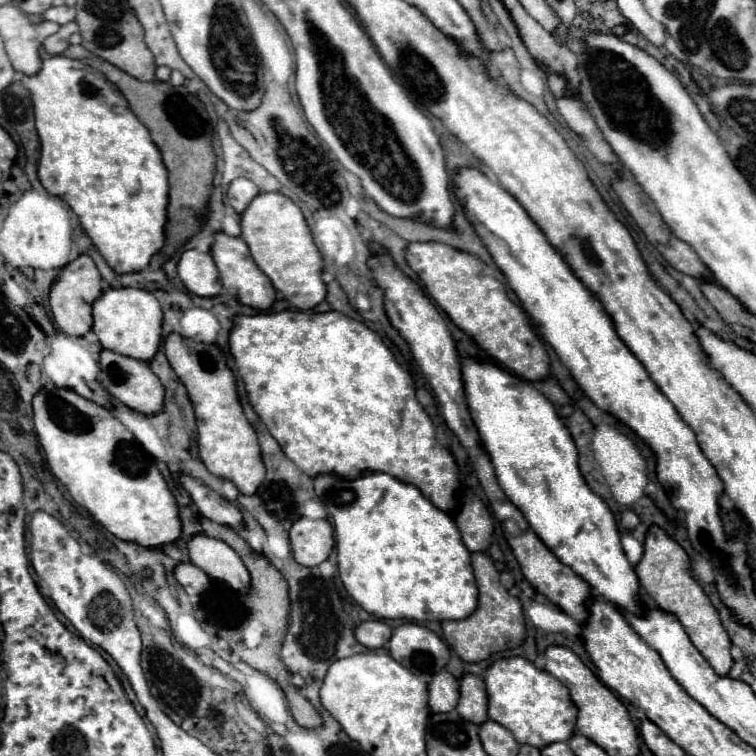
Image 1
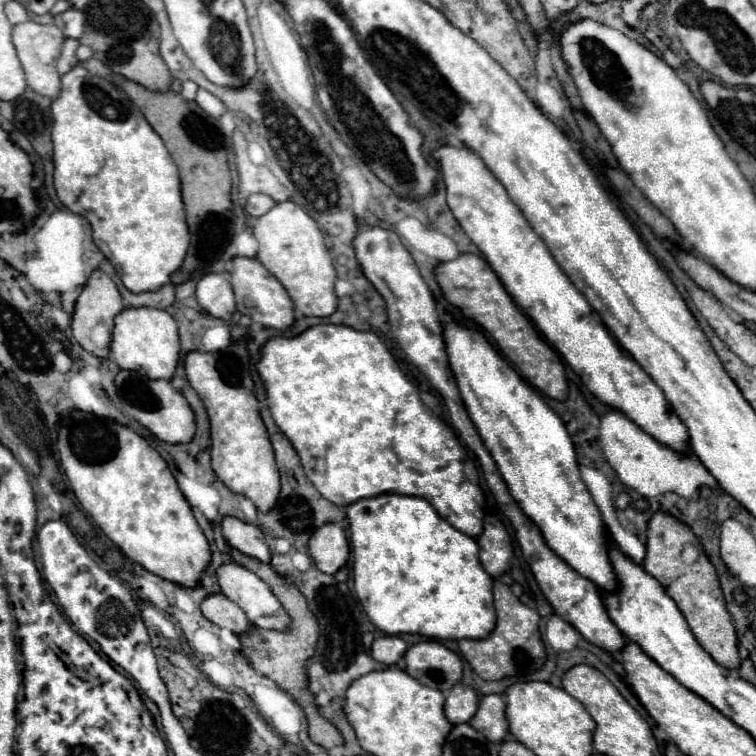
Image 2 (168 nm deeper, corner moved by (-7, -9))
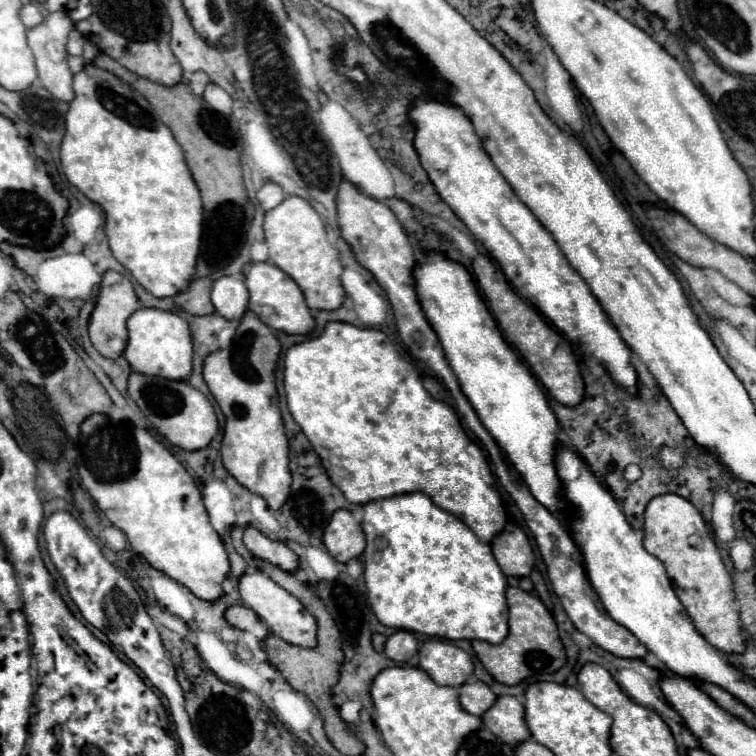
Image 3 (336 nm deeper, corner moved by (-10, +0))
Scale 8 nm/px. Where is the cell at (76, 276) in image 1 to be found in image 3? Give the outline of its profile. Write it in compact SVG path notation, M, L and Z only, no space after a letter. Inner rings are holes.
M108 270L104 272L102 276L102 284L100 284L100 292L98 292L98 300L96 300L96 306L90 314L90 324L88 324L88 334L90 334L90 340L94 344L94 348L106 356L106 358L118 358L126 346L126 338L128 338L128 332L126 332L126 320L128 316L140 308L140 302L136 298L136 292L132 288L132 282L114 272L114 270Z

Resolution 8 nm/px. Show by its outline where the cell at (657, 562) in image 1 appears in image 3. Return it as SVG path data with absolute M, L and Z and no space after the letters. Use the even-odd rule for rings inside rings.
M662 494L652 498L644 514L644 548L656 556L674 586L676 596L682 606L690 614L696 630L718 650L726 654L742 654L746 650L742 632L740 632L740 616L738 606L734 602L732 578L718 554L714 540L710 538L708 526L702 520L700 512L684 498L676 494ZM698 534L704 542L702 548L694 548L688 544L688 538Z

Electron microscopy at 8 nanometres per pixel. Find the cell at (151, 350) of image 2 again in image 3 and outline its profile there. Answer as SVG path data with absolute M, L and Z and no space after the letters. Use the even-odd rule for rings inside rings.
M140 308L128 318L128 342L124 348L124 358L132 370L162 376L168 380L186 380L192 370L192 338L188 322L168 310L160 308Z

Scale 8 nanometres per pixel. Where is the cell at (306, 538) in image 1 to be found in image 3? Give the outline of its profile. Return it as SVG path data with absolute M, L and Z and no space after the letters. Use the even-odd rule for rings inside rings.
M348 510L332 514L324 530L324 546L336 562L348 562L364 552L364 532Z

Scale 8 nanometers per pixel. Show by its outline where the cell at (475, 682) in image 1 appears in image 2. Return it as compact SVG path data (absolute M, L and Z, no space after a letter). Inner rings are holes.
M485 695L479 701L479 711L469 725L481 731L491 743L503 743L509 737L509 723L505 719L505 701L501 695Z

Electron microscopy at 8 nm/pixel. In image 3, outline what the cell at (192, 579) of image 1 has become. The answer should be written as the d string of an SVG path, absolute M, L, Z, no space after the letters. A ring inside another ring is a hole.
M234 604L224 612L224 618L230 626L240 628L240 630L248 630L252 632L258 640L264 640L268 636L268 626L264 624L264 620L260 620L256 616L254 610L250 610L244 604Z

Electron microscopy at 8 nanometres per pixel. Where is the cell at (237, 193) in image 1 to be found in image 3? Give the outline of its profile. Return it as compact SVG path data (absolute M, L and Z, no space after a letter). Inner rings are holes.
M266 182L266 184L258 190L256 198L258 198L262 210L270 210L270 208L278 206L278 204L286 198L286 194L284 194L284 190L282 190L278 184L274 184L274 182Z

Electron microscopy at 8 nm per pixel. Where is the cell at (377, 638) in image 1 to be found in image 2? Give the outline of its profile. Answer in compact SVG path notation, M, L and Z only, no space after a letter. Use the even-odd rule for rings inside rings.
M395 635L377 637L373 641L373 647L371 647L373 659L377 659L379 663L385 663L385 665L399 663L399 659L405 655L405 651L407 651L405 641L401 637L395 637Z

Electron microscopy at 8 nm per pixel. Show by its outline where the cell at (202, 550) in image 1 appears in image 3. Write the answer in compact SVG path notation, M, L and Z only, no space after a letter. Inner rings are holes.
M248 570L238 578L238 592L242 602L252 608L270 628L272 634L280 636L282 640L290 644L298 644L304 648L316 646L316 620L314 616L292 596L288 594L282 586L278 586L270 576L266 576L260 570Z

